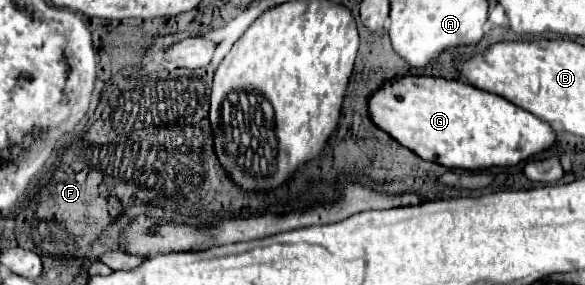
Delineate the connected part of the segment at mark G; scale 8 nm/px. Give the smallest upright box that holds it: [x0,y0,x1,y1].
[368,77,556,171]

